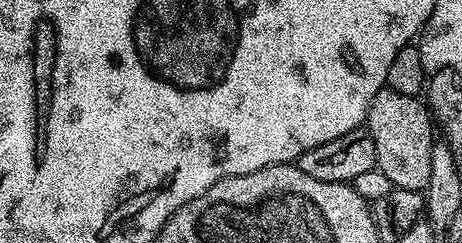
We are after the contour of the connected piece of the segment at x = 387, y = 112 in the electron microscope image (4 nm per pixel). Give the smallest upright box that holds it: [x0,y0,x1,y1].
[365,88,433,191]

